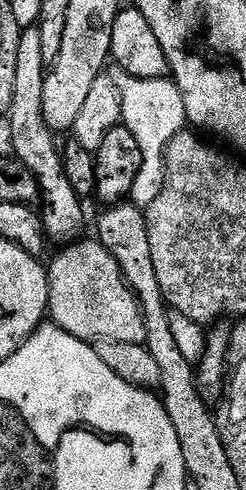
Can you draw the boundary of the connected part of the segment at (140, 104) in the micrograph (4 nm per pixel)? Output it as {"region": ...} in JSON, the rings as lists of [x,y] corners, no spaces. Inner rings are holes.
{"region":[[[123,75],[120,80],[122,89],[122,124],[136,134],[136,142],[140,142],[142,151],[142,169],[132,186],[129,199],[145,210],[152,202],[156,202],[156,194],[160,194],[162,183],[166,177],[164,157],[166,147],[176,133],[187,127],[188,121],[184,110],[184,98],[173,79],[138,80],[135,76]]]}

